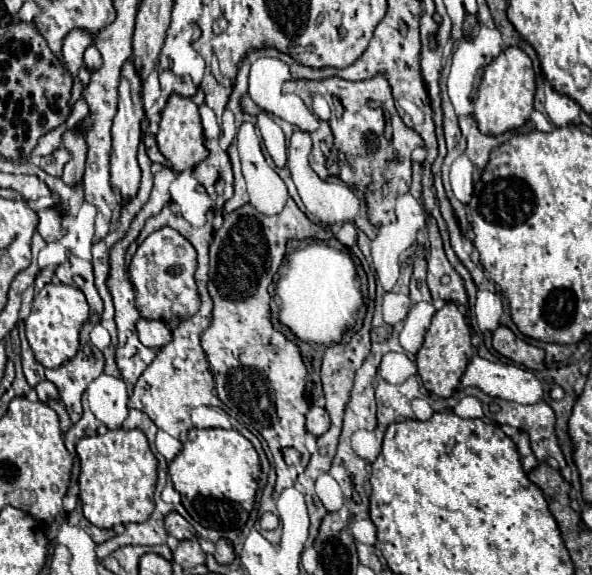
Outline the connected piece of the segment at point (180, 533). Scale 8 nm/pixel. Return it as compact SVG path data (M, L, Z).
M171 512L165 516L165 530L177 540L191 540L195 536L193 526L177 512Z

